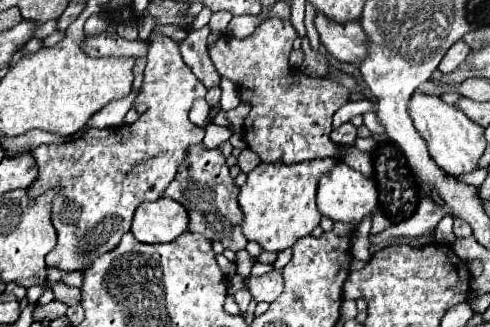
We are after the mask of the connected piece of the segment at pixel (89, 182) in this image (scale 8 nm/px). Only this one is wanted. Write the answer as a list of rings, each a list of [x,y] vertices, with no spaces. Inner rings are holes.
[[[152,31],[148,35],[148,45],[150,53],[144,69],[144,83],[136,97],[136,105],[144,103],[148,109],[136,123],[102,131],[104,137],[90,137],[88,133],[86,139],[82,135],[76,141],[40,145],[32,151],[36,165],[40,161],[40,175],[38,181],[28,187],[30,197],[58,187],[52,203],[52,223],[58,233],[58,245],[46,255],[48,267],[66,273],[82,271],[94,257],[116,249],[122,235],[130,231],[134,209],[144,201],[160,199],[186,157],[186,149],[202,143],[204,129],[190,123],[188,111],[194,99],[206,95],[206,87],[182,61],[180,47],[170,37]],[[84,239],[88,239],[88,245],[82,243]],[[90,241],[98,245],[88,249]]]

